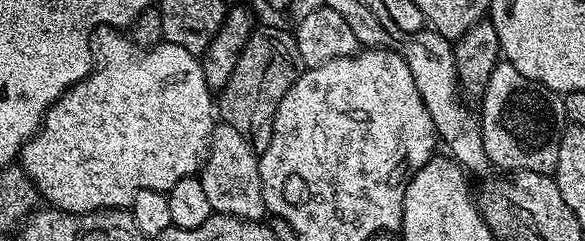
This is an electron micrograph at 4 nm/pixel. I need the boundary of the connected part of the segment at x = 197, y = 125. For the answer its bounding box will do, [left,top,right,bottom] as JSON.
[18,26,214,215]

